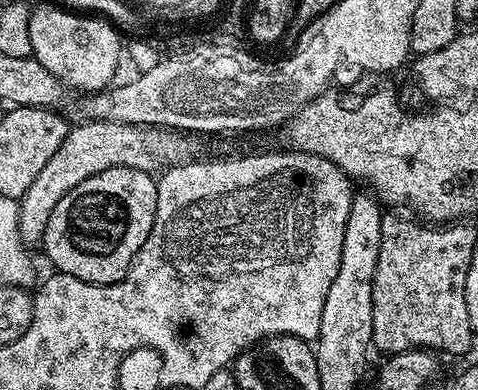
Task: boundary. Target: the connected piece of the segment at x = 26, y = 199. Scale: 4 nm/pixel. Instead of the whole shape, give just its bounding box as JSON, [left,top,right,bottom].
[18,122,192,244]

